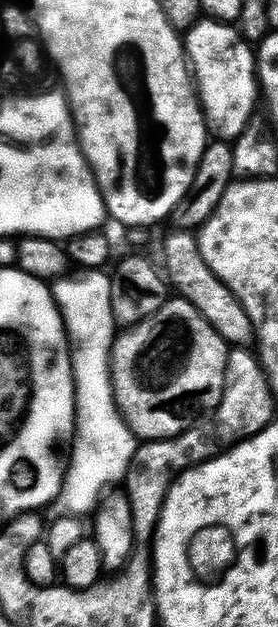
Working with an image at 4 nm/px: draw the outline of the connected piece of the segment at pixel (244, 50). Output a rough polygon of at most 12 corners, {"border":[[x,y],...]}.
{"border":[[210,18],[183,42],[210,136],[259,107],[254,48]]}

